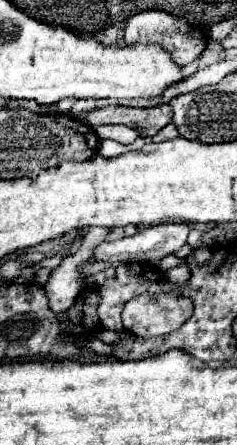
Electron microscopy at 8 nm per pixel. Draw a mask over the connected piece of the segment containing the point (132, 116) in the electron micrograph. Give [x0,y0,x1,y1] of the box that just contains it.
[79,104,173,138]

